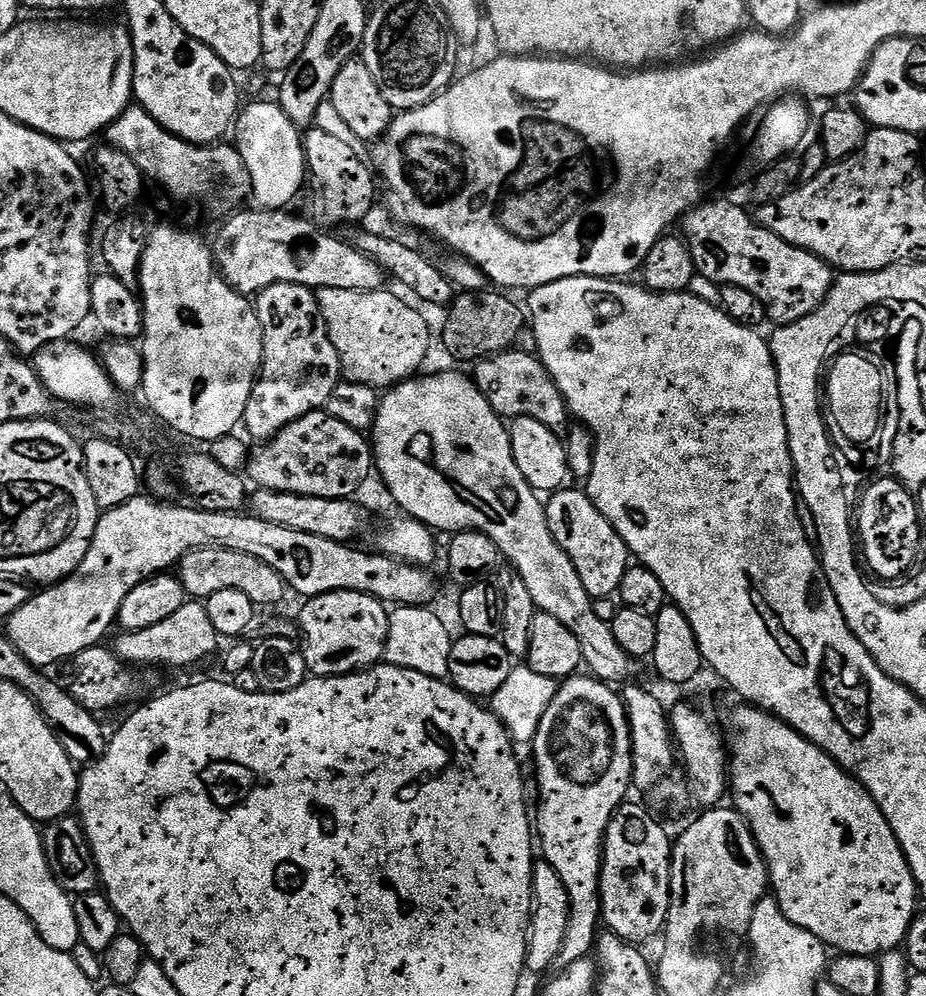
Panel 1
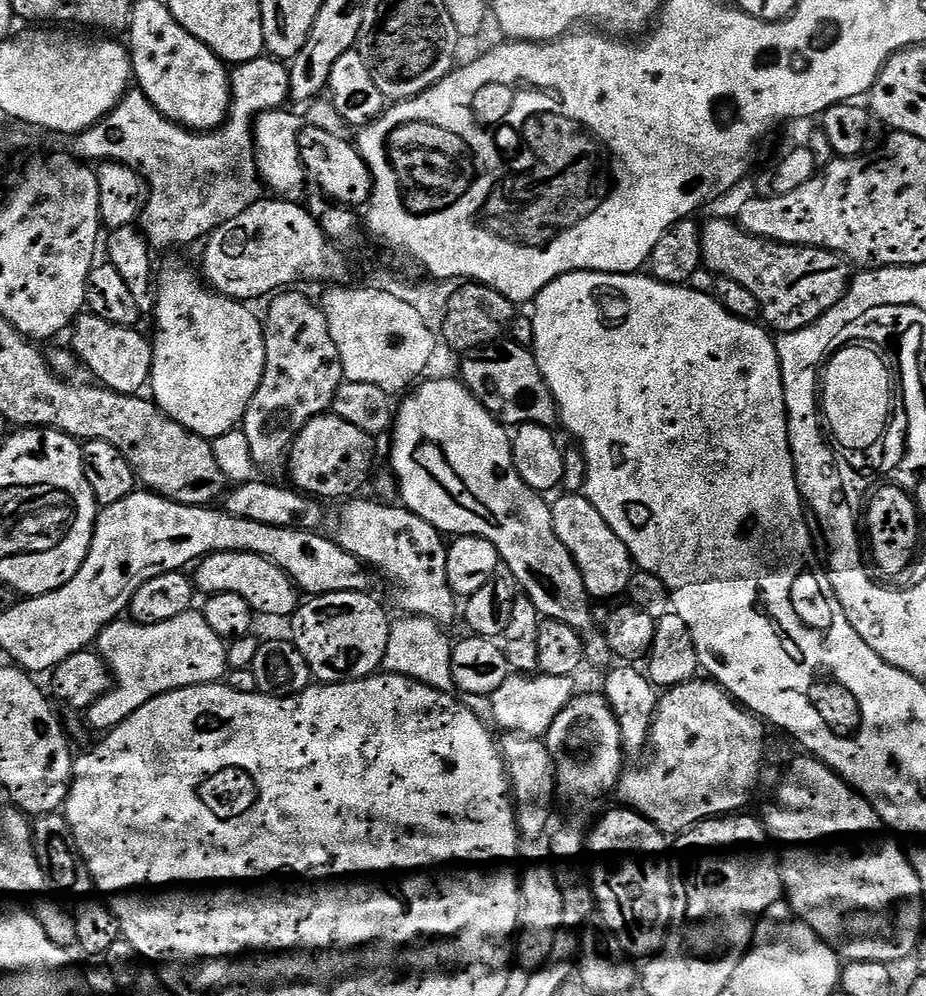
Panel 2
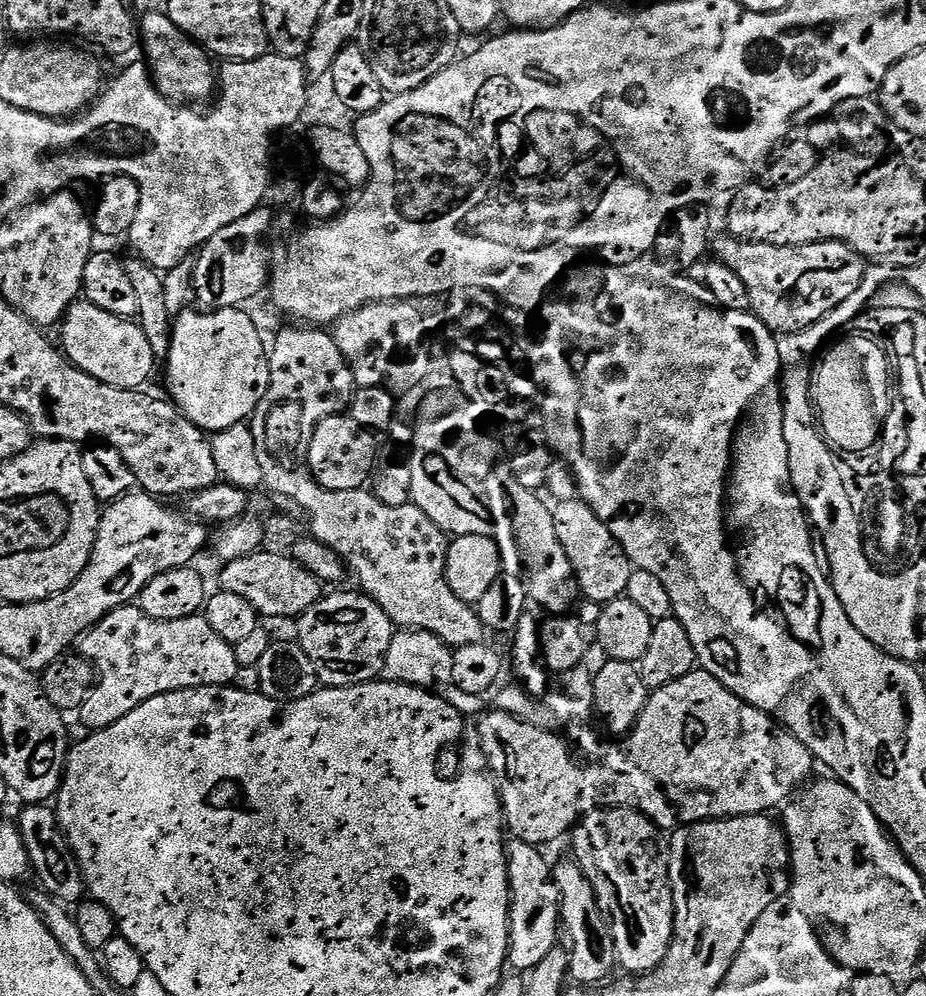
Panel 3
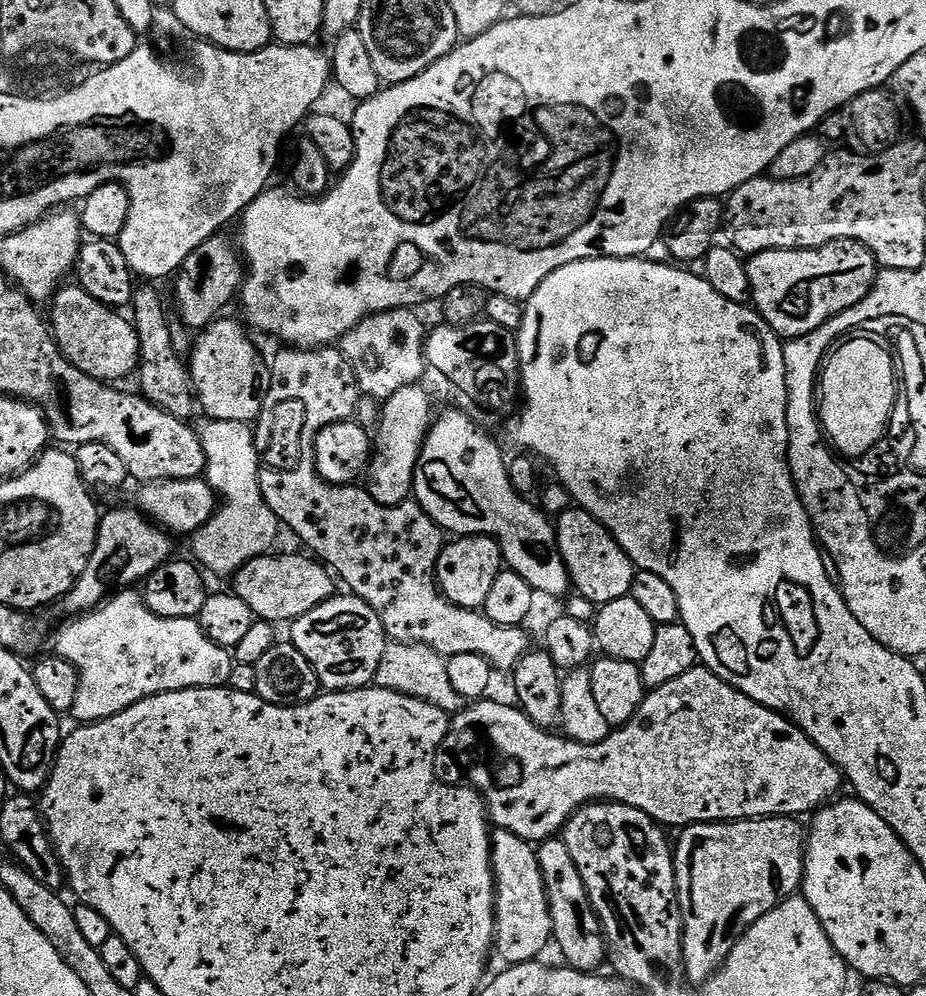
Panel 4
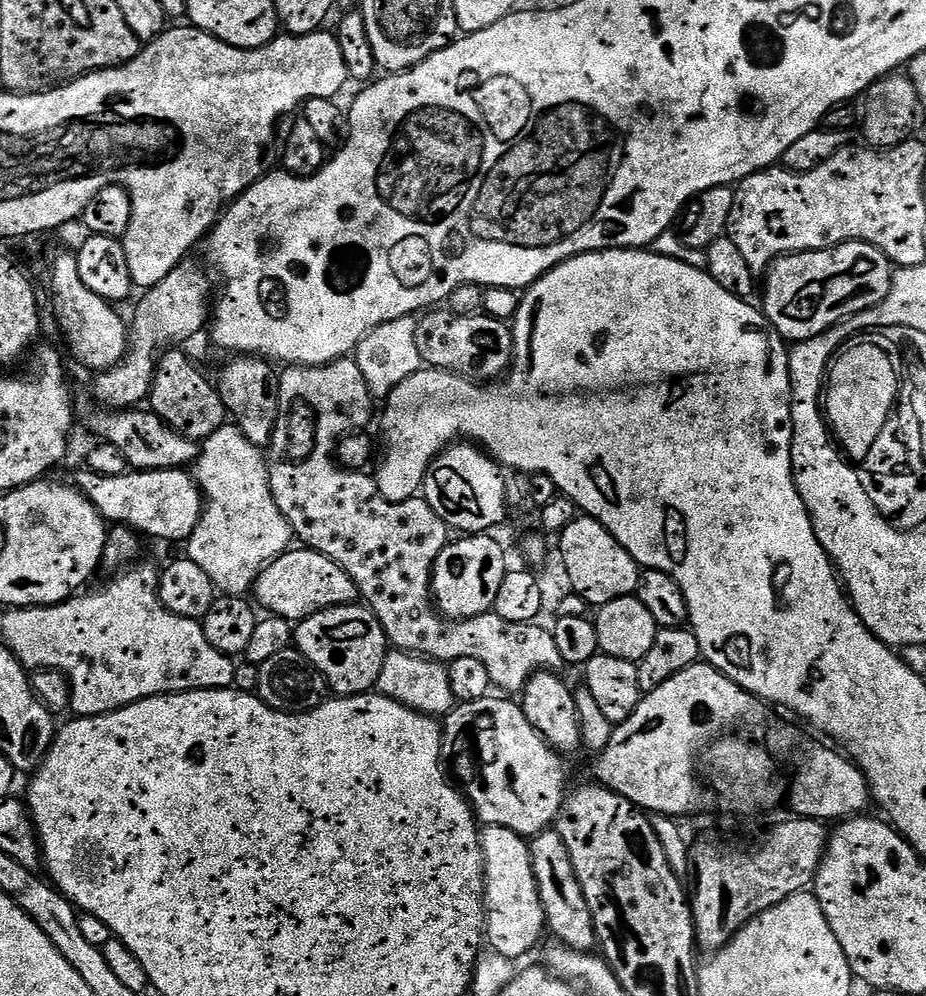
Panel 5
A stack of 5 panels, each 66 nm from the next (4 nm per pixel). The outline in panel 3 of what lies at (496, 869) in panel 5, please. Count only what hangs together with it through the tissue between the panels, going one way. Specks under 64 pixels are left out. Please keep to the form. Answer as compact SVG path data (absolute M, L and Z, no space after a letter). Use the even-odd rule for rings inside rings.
M513 839L507 845L508 853L508 885L512 891L512 899L508 906L508 958L507 963L512 964L517 973L527 974L550 954L552 948L557 947L562 936L562 921L560 919L560 891L552 878L553 865L543 856L541 849L535 844L527 844L521 840Z

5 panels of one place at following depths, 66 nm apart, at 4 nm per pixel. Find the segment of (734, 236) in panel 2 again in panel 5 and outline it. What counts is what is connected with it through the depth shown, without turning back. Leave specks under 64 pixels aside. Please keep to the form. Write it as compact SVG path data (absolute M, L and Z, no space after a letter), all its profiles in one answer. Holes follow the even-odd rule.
M847 240L835 248L820 248L816 252L793 252L773 260L767 269L768 281L762 284L762 311L785 341L813 340L815 336L821 336L852 316L878 306L891 288L893 271L894 265L885 252L877 248L875 243L867 244L861 240Z

